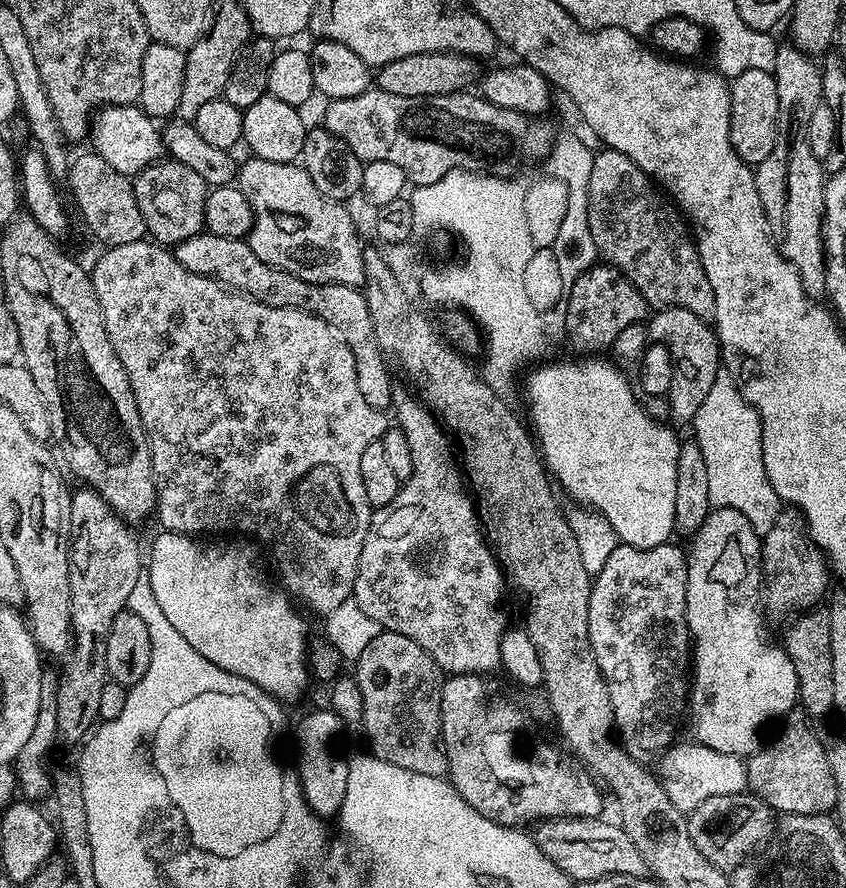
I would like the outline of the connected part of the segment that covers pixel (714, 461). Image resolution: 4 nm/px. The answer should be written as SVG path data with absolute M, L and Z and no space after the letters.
M721 370L714 386L706 393L698 414L690 422L694 443L706 462L706 475L710 485L710 502L713 508L738 510L754 526L756 535L763 538L780 517L782 501L766 478L766 466L762 466L762 422L758 410L742 398L734 378Z

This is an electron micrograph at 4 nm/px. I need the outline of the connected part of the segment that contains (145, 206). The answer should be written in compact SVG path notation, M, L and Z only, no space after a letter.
M161 158L136 173L132 180L132 189L134 198L138 198L138 210L142 210L147 235L155 243L174 246L205 231L204 203L210 185L198 178L198 174L190 170L190 166L182 166L182 162L171 158Z

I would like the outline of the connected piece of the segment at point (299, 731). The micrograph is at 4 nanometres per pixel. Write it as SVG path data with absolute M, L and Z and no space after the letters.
M330 710L308 712L296 724L296 748L300 751L300 761L294 764L300 778L306 802L321 818L335 817L346 798L348 781L348 760L336 757L336 735L342 731L338 714Z

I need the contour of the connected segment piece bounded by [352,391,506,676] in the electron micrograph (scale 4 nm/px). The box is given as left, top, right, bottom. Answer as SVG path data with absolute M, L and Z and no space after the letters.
M397 391L394 396L394 413L396 412L395 423L406 434L406 442L410 442L412 451L412 473L408 480L401 483L398 494L386 506L375 509L372 513L372 521L366 530L366 542L362 542L362 558L358 558L358 574L354 578L354 590L352 591L355 602L362 606L365 614L370 614L374 622L378 622L385 632L397 632L410 642L418 642L434 662L438 662L441 670L448 674L461 676L467 672L477 674L492 674L500 668L500 643L506 631L504 624L504 588L506 589L506 577L501 569L500 561L497 560L495 552L492 551L485 535L478 515L477 505L473 497L464 493L466 489L465 481L462 479L461 469L452 461L452 456L448 453L448 442L445 429L441 426L437 417L424 407L423 403L415 395L407 391Z

